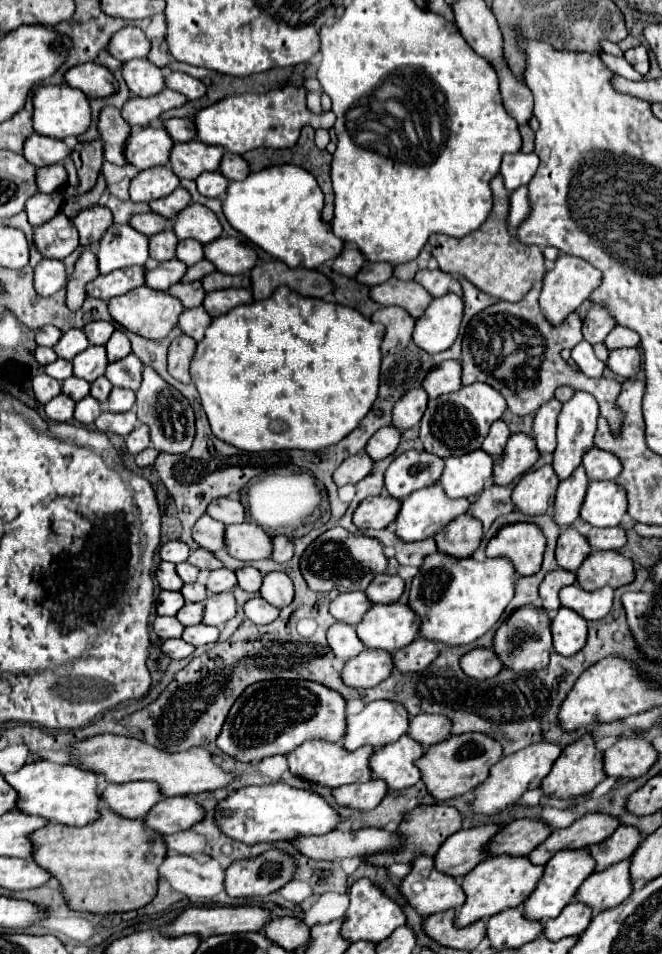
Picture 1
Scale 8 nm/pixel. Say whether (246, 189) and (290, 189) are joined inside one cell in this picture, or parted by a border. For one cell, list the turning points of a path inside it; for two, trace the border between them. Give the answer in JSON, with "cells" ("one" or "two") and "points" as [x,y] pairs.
{"cells":"one","points":[[267,198]]}

